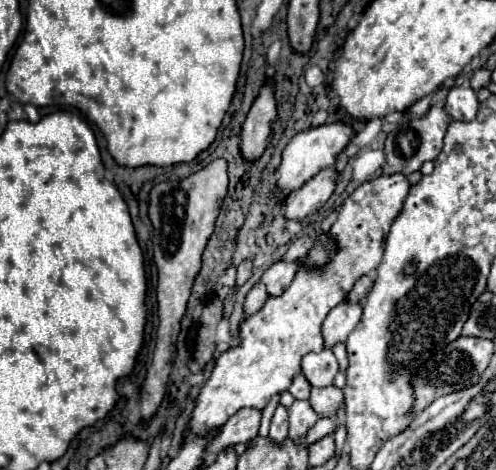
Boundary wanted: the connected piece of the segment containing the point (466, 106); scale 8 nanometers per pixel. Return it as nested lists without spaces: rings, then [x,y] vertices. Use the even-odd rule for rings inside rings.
[[[453,87],[445,99],[445,111],[451,115],[451,119],[457,121],[471,121],[475,119],[479,109],[477,93],[471,87]]]

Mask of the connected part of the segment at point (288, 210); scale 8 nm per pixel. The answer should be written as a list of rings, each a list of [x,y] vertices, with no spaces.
[[[335,167],[323,169],[317,173],[317,177],[309,179],[301,189],[291,193],[285,203],[285,217],[289,219],[303,219],[315,211],[319,211],[329,197],[333,195],[337,181],[339,181],[339,171]]]

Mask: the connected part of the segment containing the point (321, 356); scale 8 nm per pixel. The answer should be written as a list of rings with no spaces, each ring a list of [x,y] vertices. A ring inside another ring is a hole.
[[[323,349],[319,353],[307,353],[303,357],[303,375],[313,387],[327,387],[333,383],[339,365],[333,357],[331,349]]]

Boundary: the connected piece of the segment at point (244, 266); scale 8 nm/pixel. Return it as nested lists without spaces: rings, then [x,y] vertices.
[[[249,258],[238,266],[235,284],[236,288],[241,287],[251,277],[254,267],[252,260],[252,258]]]

